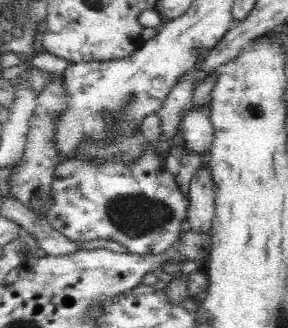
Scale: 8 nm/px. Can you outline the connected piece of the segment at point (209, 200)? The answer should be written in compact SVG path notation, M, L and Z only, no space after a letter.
M203 164L196 169L189 187L189 204L185 221L194 233L208 233L211 231L211 223L215 213L215 193L211 176L211 169L202 168Z

